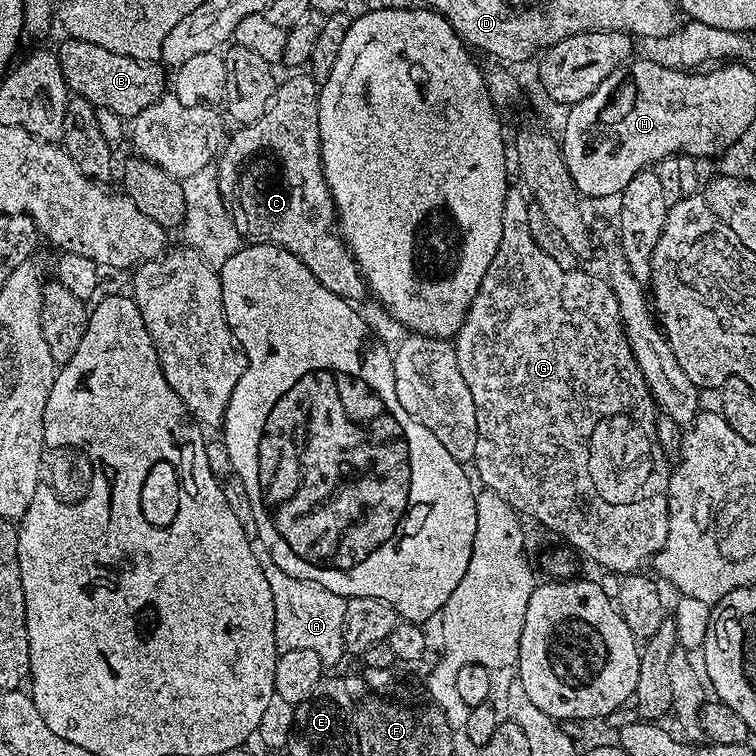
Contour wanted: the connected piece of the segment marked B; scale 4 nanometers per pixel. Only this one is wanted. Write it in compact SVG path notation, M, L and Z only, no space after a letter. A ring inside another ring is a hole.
M71 38L65 41L65 44L58 48L58 55L69 93L86 98L86 102L90 102L95 108L114 110L114 114L133 118L165 95L165 69L159 63L126 58L122 54L105 50L102 46L94 46L94 42Z

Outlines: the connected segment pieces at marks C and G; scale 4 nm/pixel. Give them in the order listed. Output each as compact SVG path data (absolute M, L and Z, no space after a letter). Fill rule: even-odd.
M292 74L276 90L268 109L257 121L237 127L236 133L223 145L218 156L217 178L221 194L230 205L233 222L242 237L252 242L273 244L294 254L334 294L343 300L357 302L366 296L366 285L352 252L344 244L338 231L336 203L328 189L322 170L318 106L320 90L317 81L308 74Z
M509 187L506 194L506 206L502 206L502 242L498 242L494 262L490 262L490 270L486 270L486 278L482 278L482 286L478 286L478 294L454 337L458 370L462 370L466 386L470 386L478 418L478 446L474 446L472 460L476 464L477 474L480 475L481 485L494 490L517 513L529 512L542 527L565 536L569 540L565 541L581 557L589 556L606 571L636 574L643 569L640 568L643 564L647 565L658 554L658 550L662 550L668 537L670 460L659 444L656 433L657 403L630 350L630 342L624 333L624 322L618 310L618 298L614 298L614 290L610 290L607 279L603 275L595 276L592 272L580 272L579 267L562 270L562 266L558 266L558 262L554 262L554 258L550 258L550 254L546 254L546 250L538 246L538 242L534 242L534 234L530 234L530 200L517 188Z

